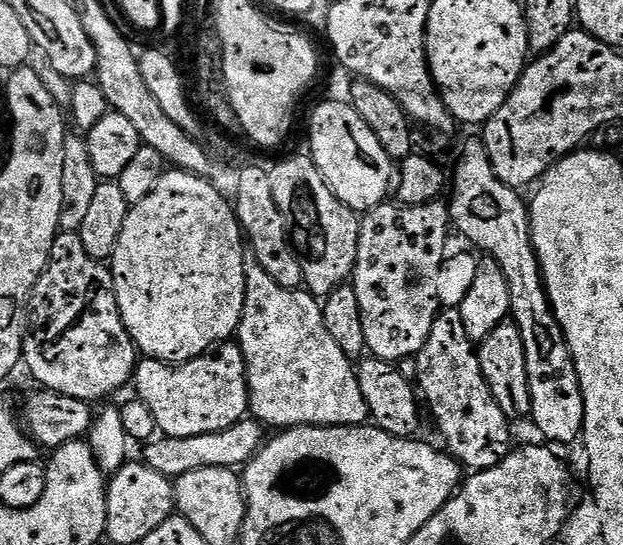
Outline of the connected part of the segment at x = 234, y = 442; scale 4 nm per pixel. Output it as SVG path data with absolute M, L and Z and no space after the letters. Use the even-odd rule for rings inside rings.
M248 416L244 421L222 432L206 432L202 436L181 438L160 436L143 447L142 462L143 465L154 468L154 472L162 472L162 476L173 480L186 476L186 472L198 472L202 468L244 468L264 449L264 433L265 427L255 418Z

